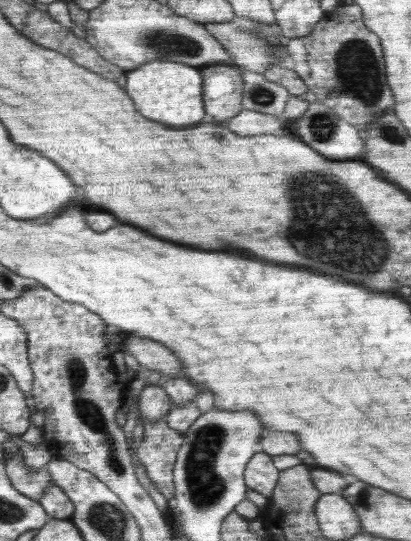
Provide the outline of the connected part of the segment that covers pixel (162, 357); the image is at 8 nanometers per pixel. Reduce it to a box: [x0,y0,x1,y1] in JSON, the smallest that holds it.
[123,333,183,378]

